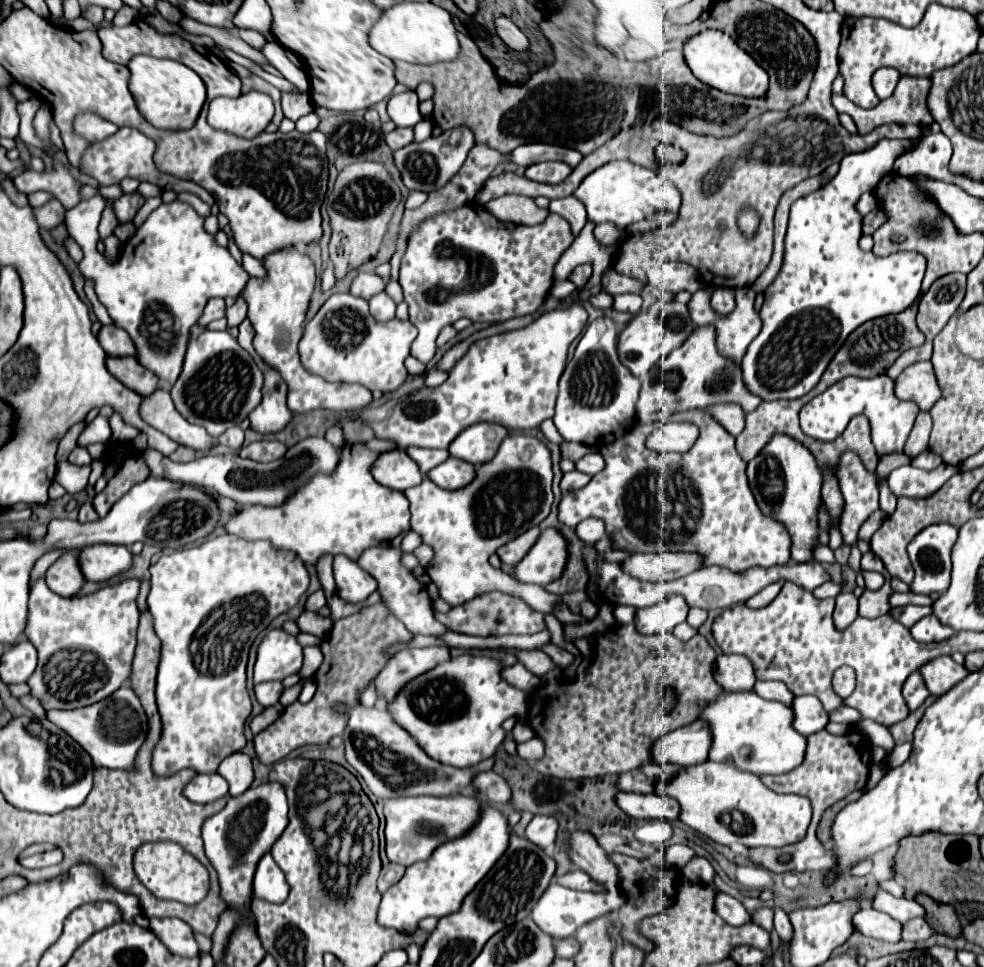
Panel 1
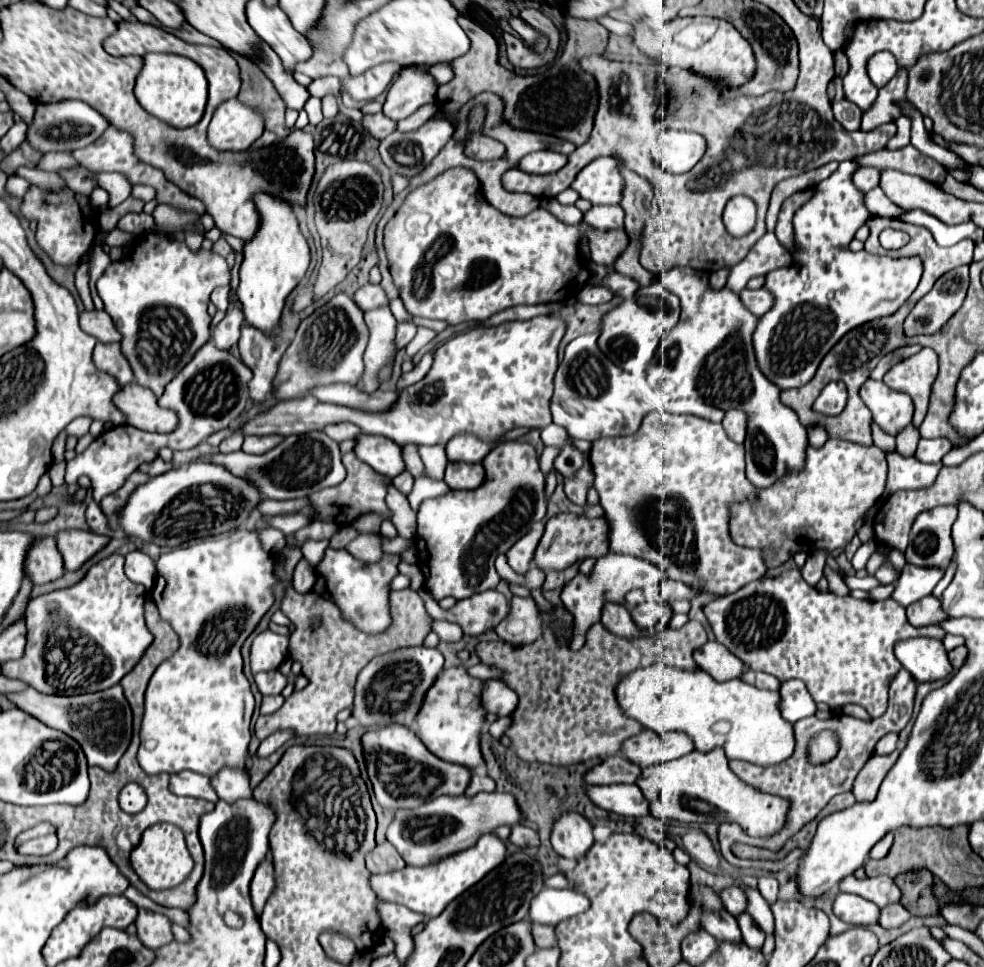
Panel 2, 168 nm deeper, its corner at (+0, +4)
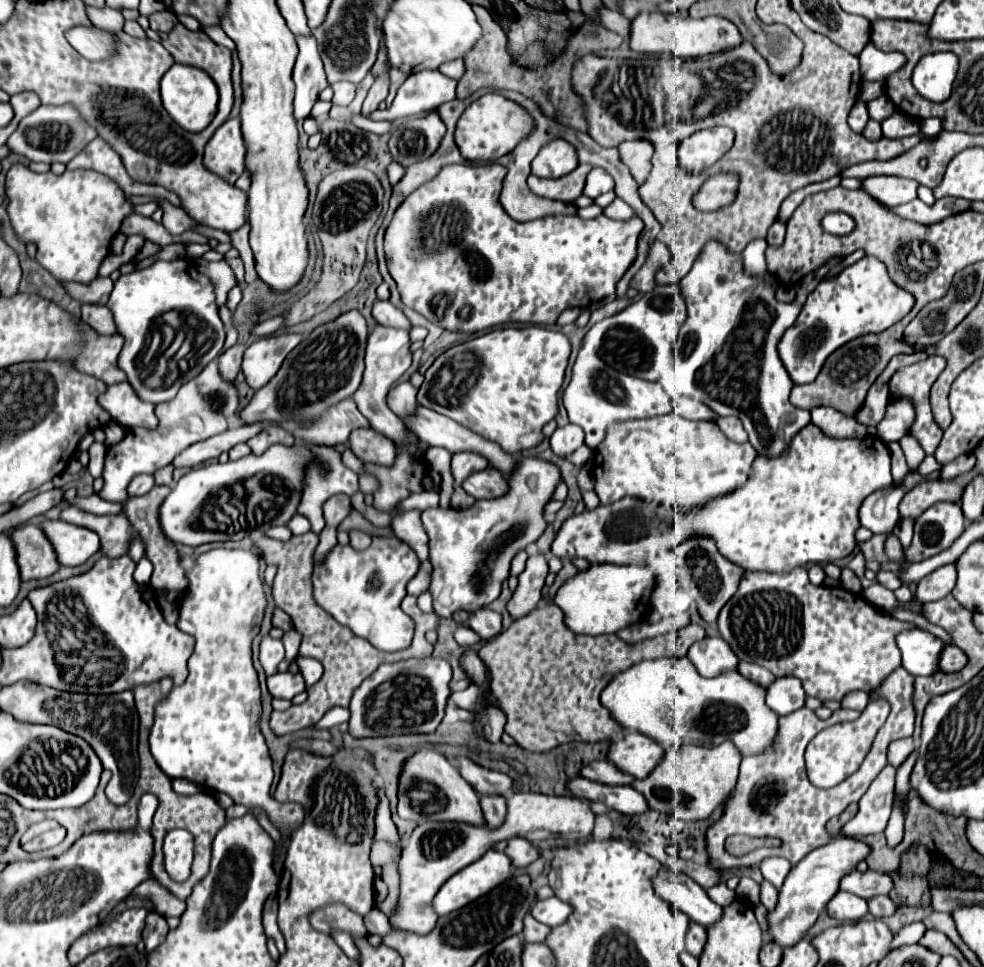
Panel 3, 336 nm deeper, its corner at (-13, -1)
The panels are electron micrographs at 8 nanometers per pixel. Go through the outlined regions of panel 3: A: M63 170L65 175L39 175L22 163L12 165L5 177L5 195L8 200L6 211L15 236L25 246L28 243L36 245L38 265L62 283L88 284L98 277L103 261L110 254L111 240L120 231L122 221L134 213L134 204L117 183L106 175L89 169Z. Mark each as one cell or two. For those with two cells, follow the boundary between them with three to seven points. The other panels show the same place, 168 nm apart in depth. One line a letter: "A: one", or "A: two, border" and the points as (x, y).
A: one

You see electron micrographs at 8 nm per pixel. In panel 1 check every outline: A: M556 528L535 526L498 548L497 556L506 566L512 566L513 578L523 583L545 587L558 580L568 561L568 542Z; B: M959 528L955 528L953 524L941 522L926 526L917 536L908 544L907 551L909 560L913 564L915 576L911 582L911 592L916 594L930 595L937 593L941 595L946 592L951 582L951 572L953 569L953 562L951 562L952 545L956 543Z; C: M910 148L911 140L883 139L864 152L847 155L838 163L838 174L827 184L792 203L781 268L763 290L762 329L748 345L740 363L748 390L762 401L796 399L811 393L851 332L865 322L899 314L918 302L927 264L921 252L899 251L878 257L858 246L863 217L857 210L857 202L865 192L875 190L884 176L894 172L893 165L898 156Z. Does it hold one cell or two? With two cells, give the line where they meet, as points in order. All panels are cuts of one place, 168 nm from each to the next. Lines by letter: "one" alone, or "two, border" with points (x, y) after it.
A: two, border (542, 528), (529, 550), (520, 561), (512, 566)
B: one
C: one

